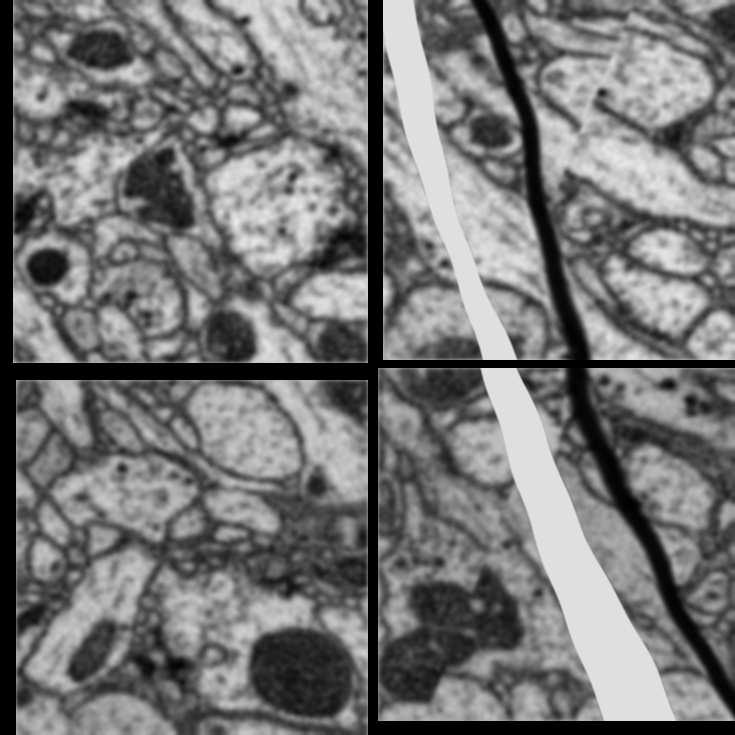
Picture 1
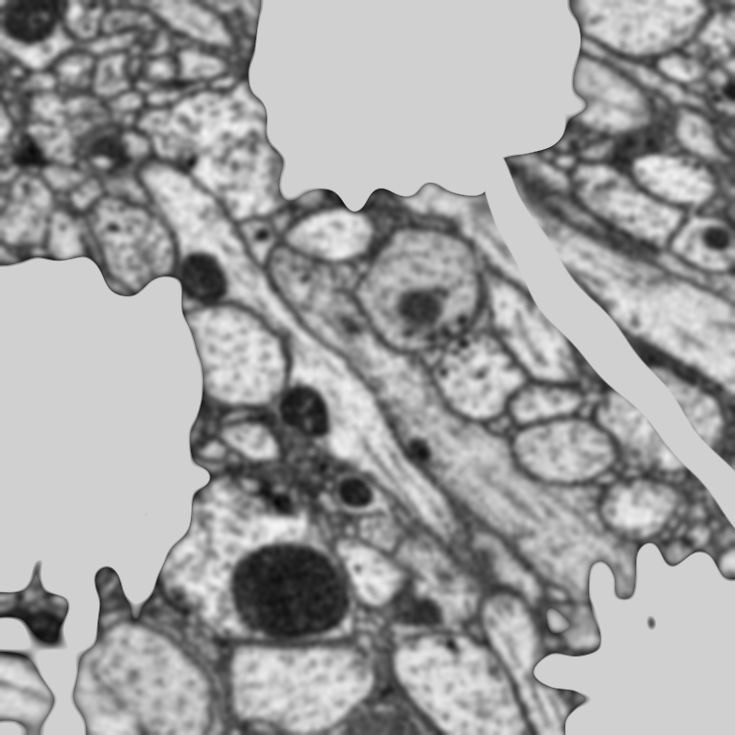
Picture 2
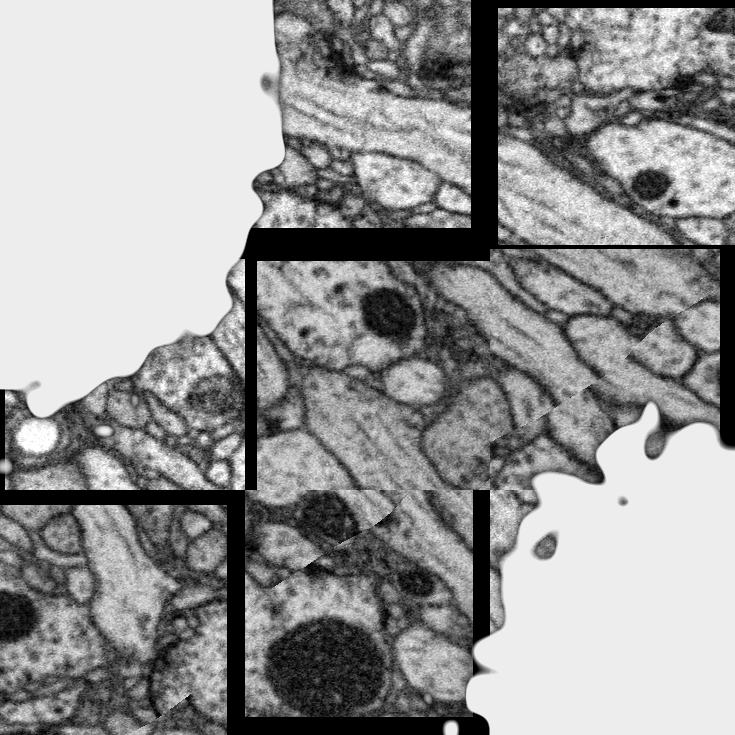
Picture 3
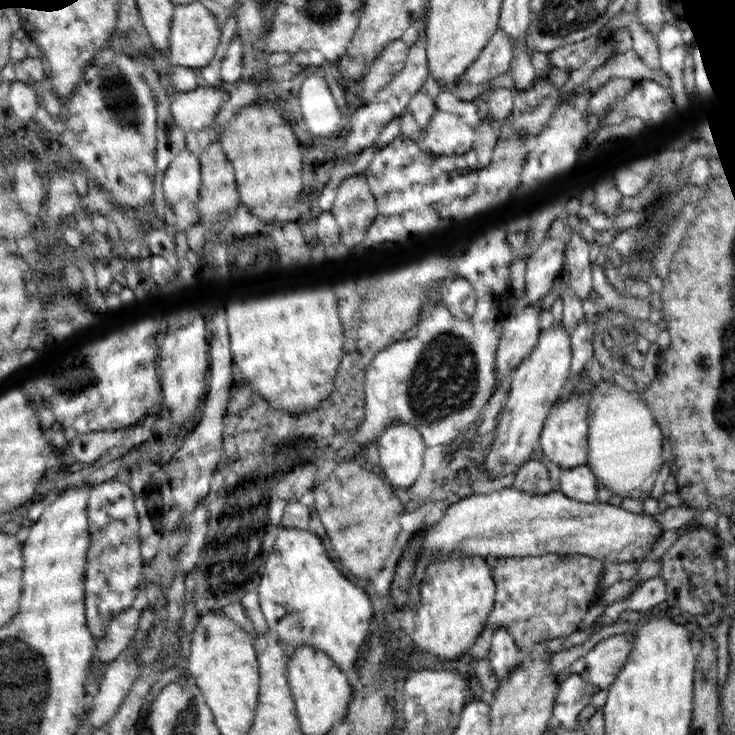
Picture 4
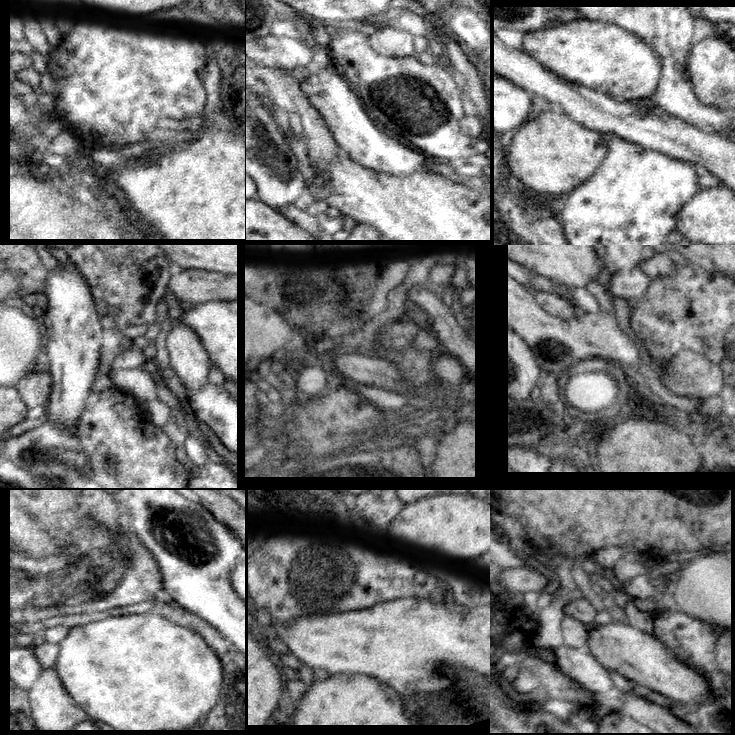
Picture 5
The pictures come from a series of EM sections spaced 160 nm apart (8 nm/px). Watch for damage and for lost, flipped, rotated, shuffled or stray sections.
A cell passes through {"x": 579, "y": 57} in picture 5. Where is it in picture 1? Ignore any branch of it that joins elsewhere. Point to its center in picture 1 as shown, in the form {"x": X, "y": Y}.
{"x": 671, "y": 306}

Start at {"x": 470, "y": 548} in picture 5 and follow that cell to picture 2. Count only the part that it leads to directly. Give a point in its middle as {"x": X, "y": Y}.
{"x": 567, "y": 451}

